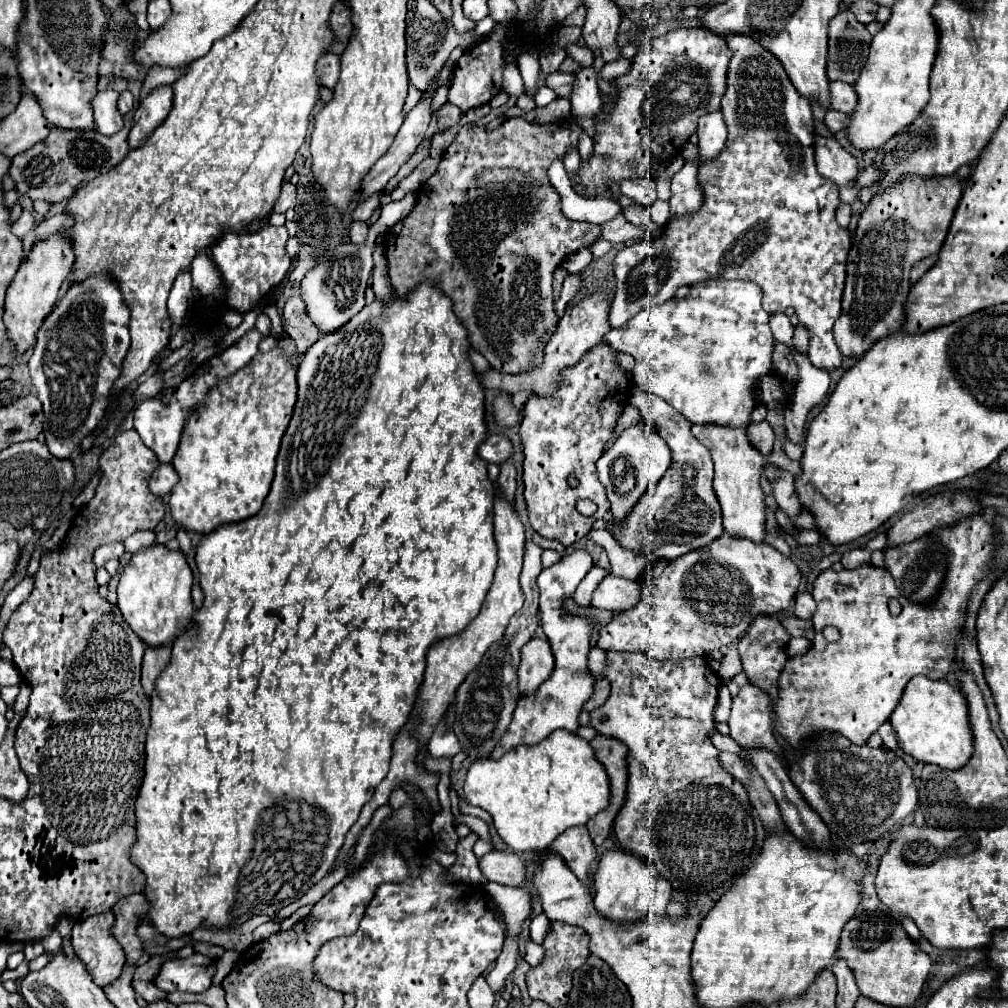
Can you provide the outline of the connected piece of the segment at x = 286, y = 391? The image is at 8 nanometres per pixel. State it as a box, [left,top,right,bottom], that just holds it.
[170,335,298,535]

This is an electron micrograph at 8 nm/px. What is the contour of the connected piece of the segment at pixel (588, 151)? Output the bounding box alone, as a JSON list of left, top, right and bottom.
[578,132,593,164]

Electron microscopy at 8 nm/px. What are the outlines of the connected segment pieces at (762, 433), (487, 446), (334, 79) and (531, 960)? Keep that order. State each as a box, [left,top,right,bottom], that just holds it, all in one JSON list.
[[746,421,774,455],[478,435,512,463],[318,53,340,89],[524,938,545,967]]

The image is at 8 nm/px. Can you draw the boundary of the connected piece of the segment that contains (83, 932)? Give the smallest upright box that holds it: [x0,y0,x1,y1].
[72,911,126,987]

